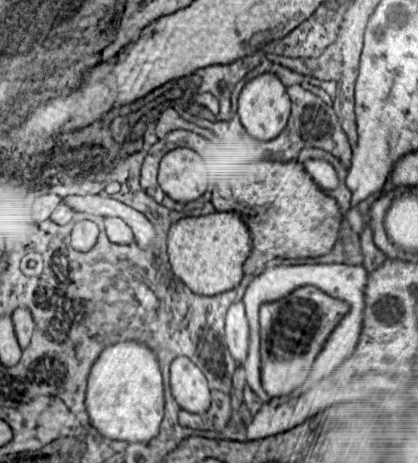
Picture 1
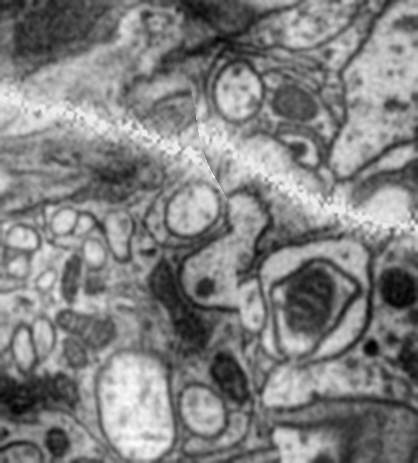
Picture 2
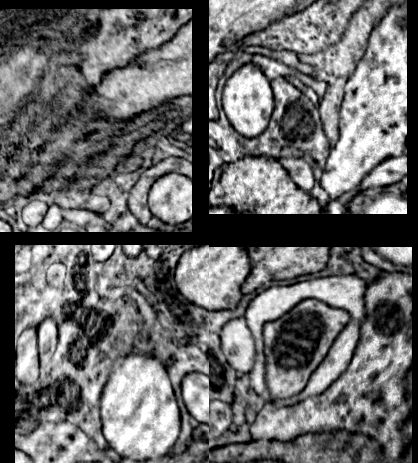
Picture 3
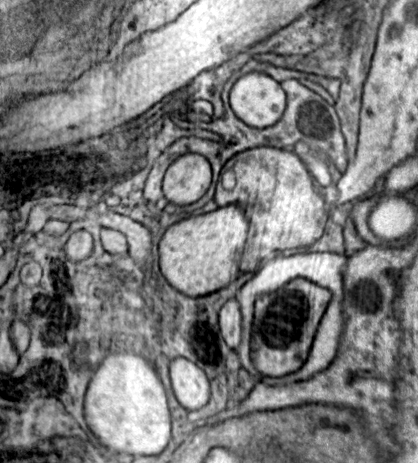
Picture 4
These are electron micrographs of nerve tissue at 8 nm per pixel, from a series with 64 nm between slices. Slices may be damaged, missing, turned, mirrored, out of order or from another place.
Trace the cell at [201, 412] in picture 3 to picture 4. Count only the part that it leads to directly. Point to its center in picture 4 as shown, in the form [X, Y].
[192, 387]

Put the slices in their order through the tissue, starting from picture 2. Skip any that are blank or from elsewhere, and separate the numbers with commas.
2, 3, 1, 4

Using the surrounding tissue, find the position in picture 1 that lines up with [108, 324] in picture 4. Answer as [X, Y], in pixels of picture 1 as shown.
[116, 318]

